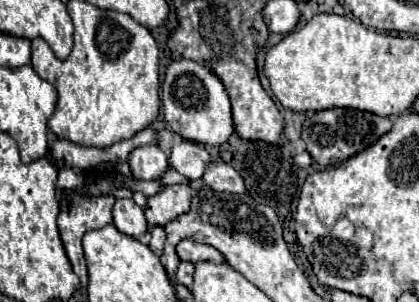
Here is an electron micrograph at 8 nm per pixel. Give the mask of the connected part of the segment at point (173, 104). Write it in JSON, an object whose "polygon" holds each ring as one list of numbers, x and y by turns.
{"polygon":[[178,59,166,67,166,79,162,85,162,103,166,123,172,127,174,133,178,133,188,141,204,145,222,145,234,131,230,97,226,93,222,79,206,65,200,65,196,61]]}

